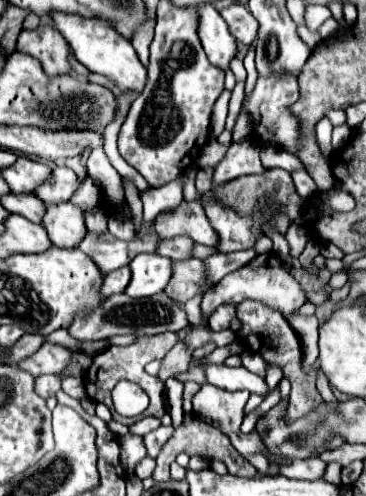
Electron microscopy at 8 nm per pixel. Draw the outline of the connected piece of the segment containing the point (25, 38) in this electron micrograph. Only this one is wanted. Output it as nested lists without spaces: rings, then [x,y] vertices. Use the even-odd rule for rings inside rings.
[[[40,24],[34,30],[22,30],[16,50],[40,60],[48,76],[62,76],[74,72],[68,62],[70,46],[64,36],[50,24]]]

